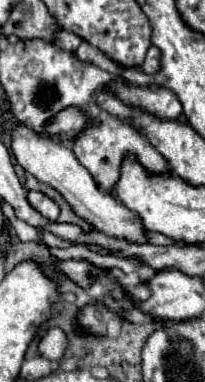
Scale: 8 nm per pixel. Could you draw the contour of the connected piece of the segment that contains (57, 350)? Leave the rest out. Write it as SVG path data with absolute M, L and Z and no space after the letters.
M58 327L46 329L46 333L40 337L38 353L42 357L46 357L46 359L58 361L58 359L62 359L64 349L66 349L66 335L64 335L64 331L58 329Z

